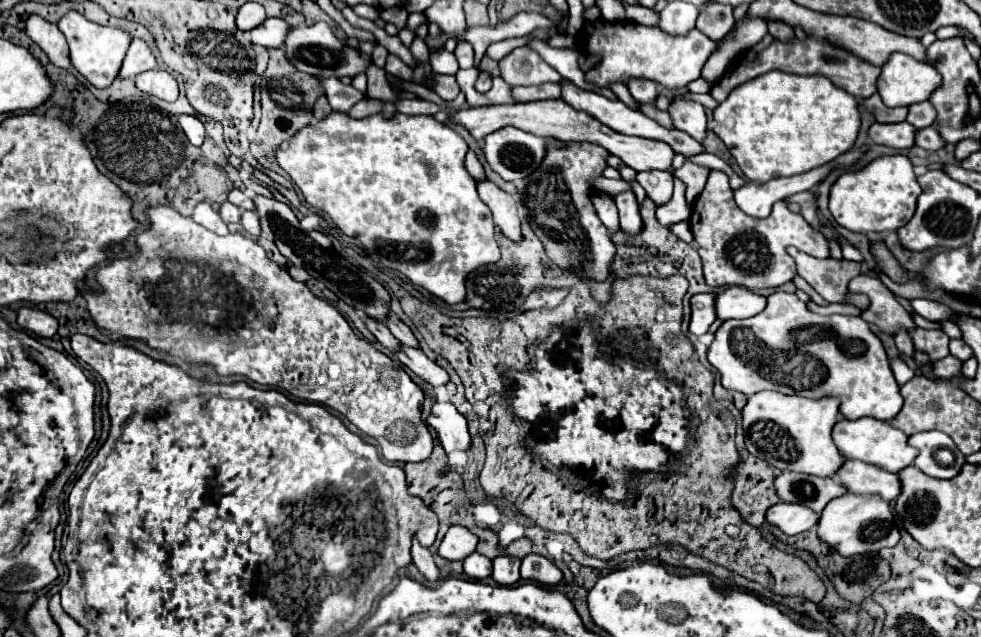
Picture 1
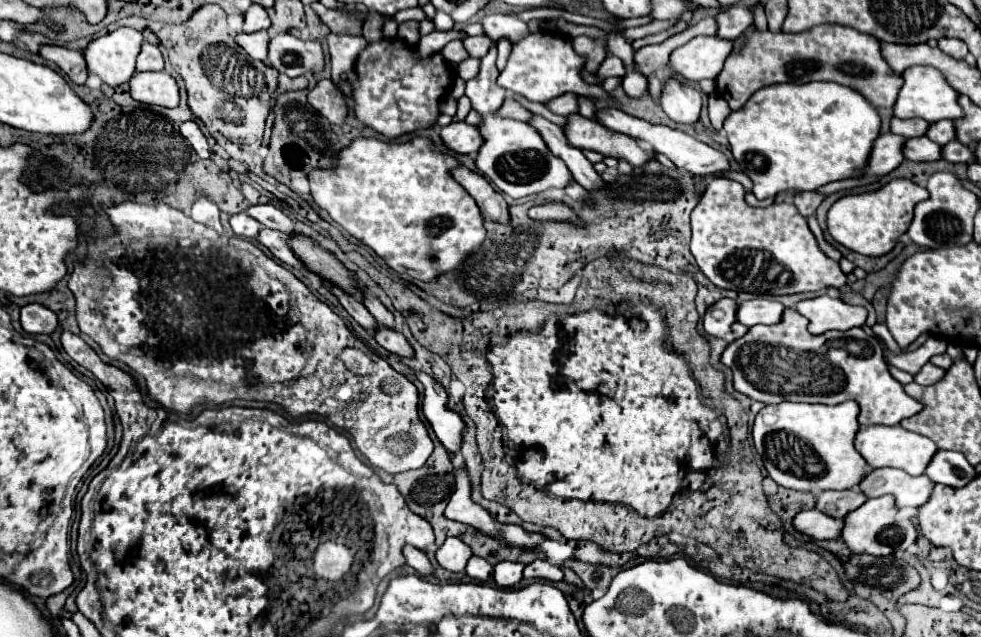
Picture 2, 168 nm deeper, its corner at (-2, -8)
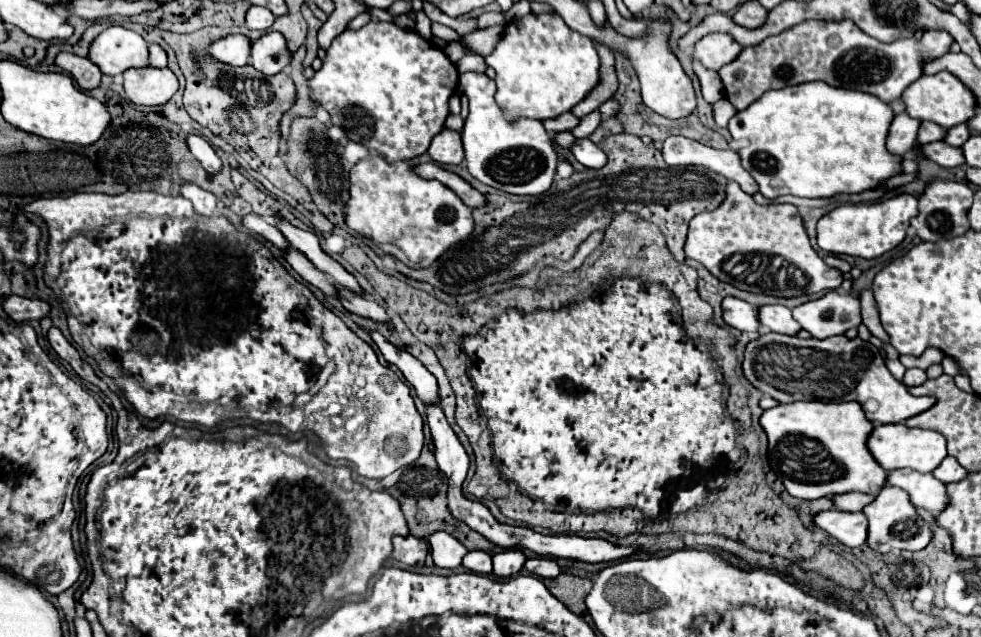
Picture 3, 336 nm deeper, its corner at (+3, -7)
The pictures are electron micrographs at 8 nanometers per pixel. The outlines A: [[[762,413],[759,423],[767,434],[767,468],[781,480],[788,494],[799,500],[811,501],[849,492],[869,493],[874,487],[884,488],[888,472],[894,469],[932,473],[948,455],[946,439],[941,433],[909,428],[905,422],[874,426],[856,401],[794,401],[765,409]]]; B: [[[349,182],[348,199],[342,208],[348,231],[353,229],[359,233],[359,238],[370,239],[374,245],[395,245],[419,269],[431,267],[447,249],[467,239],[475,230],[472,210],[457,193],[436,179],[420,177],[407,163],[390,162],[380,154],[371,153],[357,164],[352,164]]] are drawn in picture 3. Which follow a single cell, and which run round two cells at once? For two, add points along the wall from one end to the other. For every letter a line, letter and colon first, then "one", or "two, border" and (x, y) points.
A: two, border (874, 426), (866, 438), (866, 449), (888, 471)
B: one

